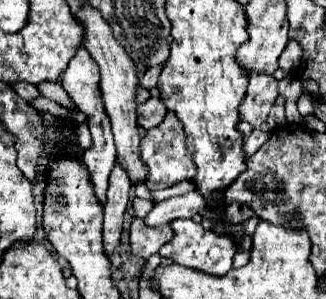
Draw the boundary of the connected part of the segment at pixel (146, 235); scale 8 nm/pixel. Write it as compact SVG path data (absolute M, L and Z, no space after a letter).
M135 219L131 225L131 249L141 259L155 255L169 239L173 239L171 225L147 227L143 219Z

